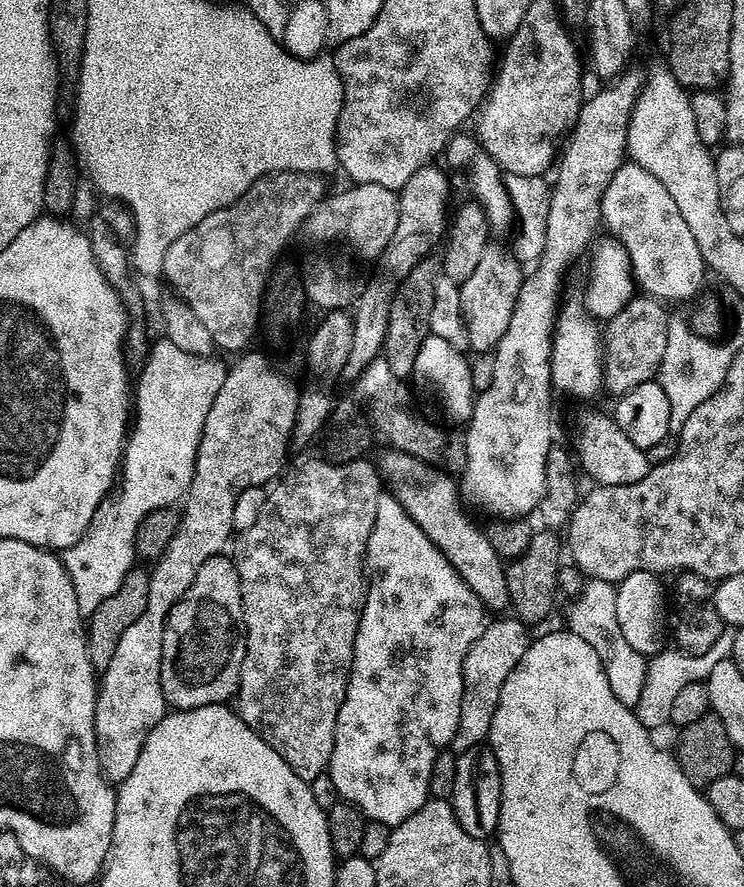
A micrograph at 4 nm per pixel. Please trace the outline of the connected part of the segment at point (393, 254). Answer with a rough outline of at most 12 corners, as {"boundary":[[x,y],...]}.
{"boundary":[[419,168],[351,313],[345,377],[381,355],[401,282],[445,235],[448,176]]}

